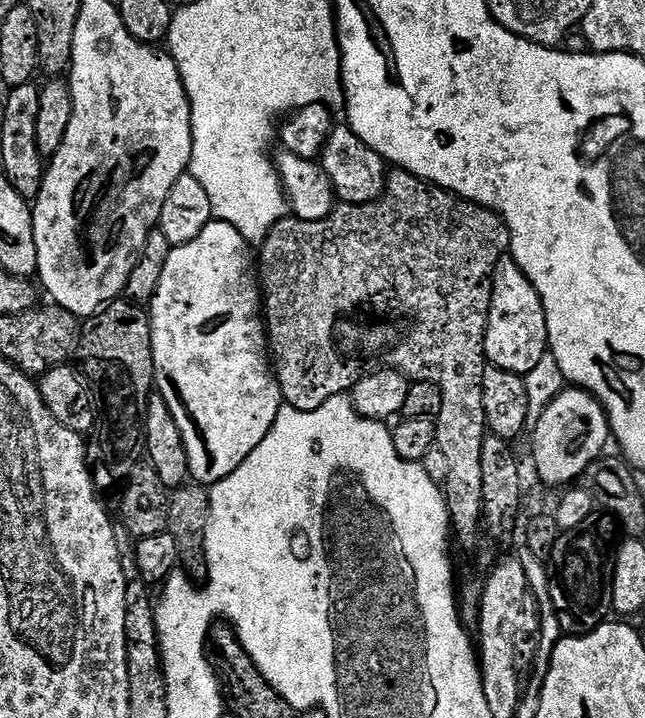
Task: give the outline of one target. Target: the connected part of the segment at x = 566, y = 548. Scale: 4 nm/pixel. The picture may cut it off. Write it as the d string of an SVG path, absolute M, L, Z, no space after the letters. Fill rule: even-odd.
M603 510L593 512L590 518L586 518L586 522L571 525L561 531L550 561L554 579L548 586L552 605L560 617L561 633L568 635L569 632L573 638L587 636L609 619L618 547L616 532L618 536L616 517Z

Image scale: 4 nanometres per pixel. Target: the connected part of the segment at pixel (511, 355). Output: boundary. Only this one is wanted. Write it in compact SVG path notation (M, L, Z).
M505 254L500 257L498 266L494 266L488 325L484 331L484 355L487 363L493 368L510 370L525 377L549 352L546 310L542 306L542 298L518 262L511 254Z

